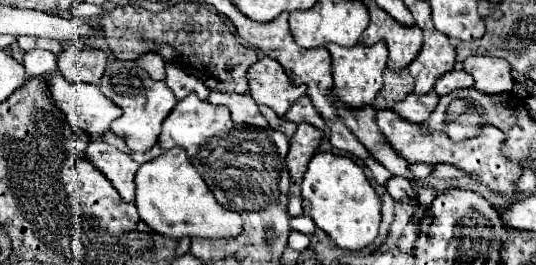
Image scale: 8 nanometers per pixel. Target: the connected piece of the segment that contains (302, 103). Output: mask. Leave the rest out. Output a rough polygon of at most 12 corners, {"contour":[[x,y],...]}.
{"contour":[[300,96],[284,114],[286,122],[308,122],[326,132],[326,122],[312,108],[308,96]]}

